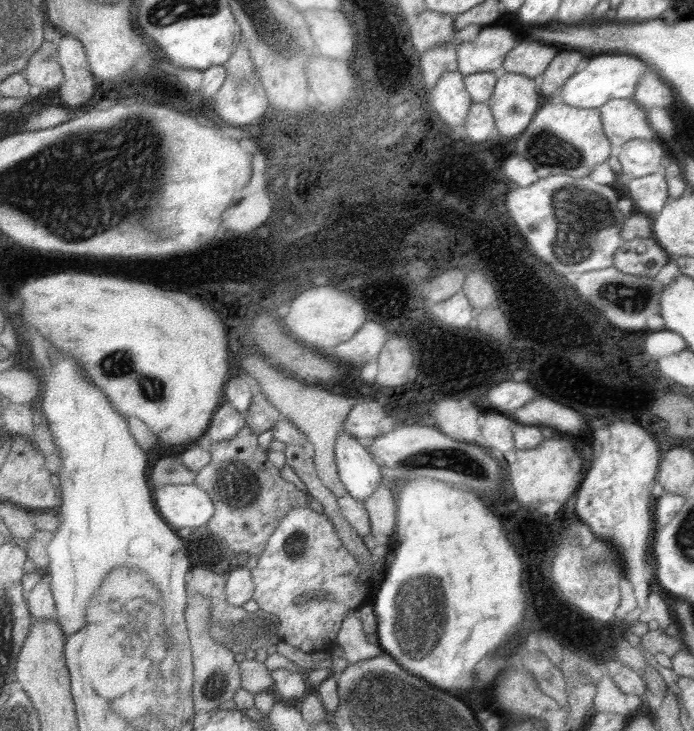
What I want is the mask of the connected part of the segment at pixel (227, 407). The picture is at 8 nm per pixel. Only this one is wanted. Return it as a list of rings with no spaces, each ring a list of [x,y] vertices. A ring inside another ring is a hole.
[[[223,402],[223,404],[215,410],[215,414],[211,416],[209,428],[207,428],[207,432],[205,432],[205,440],[215,442],[215,444],[225,442],[225,440],[233,438],[233,436],[235,436],[241,428],[245,428],[245,426],[247,426],[247,424],[245,424],[245,416],[243,416],[239,410],[235,410],[231,404]]]

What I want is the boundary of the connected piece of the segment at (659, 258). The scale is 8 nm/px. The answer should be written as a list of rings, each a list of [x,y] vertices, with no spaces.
[[[635,238],[623,242],[613,252],[613,268],[623,274],[655,278],[659,268],[665,266],[669,258],[671,256],[665,254],[665,250],[661,250],[653,238]]]

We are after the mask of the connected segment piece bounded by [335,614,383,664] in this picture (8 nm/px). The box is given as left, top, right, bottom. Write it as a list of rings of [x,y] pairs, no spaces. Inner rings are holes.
[[[355,614],[343,618],[335,642],[339,648],[343,648],[343,658],[347,660],[347,664],[355,664],[359,660],[369,660],[383,654],[379,646],[369,646],[367,636],[363,634],[363,624],[359,618],[355,618]]]

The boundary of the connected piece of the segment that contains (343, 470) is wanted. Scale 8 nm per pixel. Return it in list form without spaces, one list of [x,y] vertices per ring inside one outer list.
[[[345,428],[339,432],[335,444],[337,472],[345,492],[361,504],[383,482],[381,468],[371,458],[373,456],[369,454],[369,450],[363,444],[359,444],[351,434],[347,434]]]

